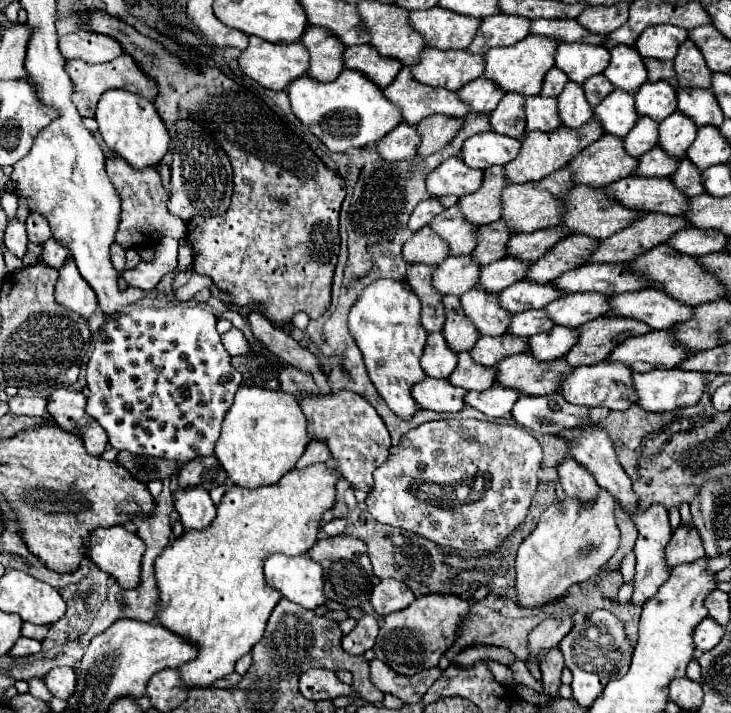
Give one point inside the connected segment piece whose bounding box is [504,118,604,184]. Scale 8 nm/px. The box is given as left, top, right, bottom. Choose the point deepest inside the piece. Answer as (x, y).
(542, 153)

